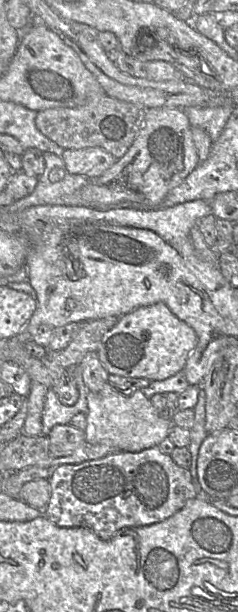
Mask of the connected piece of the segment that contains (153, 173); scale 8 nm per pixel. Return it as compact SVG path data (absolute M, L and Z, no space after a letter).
M147 109L141 129L127 153L101 176L90 178L87 184L69 196L69 205L99 210L109 210L119 203L133 203L129 208L161 207L167 194L200 163L191 128L182 109Z

